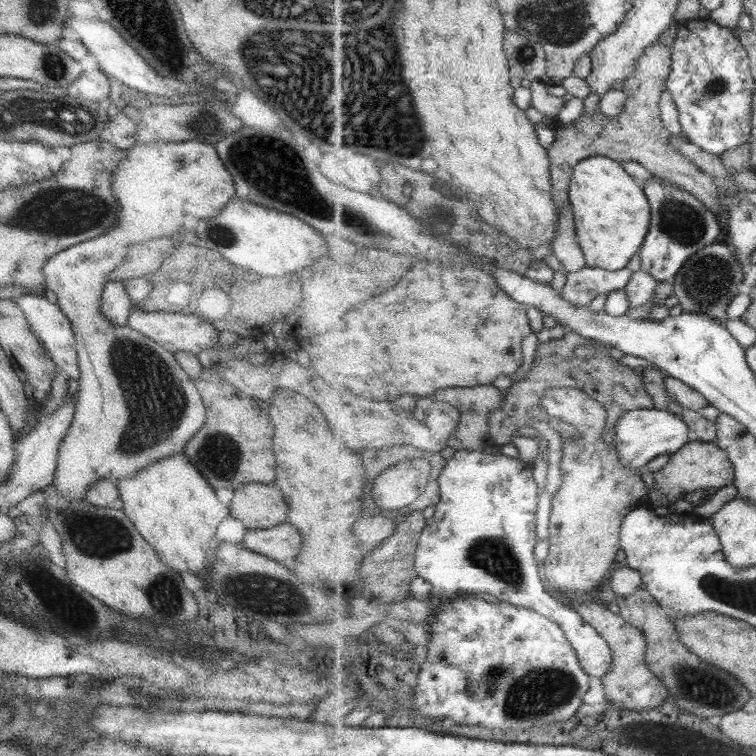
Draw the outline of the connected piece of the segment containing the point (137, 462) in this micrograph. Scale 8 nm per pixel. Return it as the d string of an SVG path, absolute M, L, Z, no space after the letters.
M195 140L183 142L159 141L151 142L151 144L133 144L133 146L126 151L125 157L117 162L117 168L113 170L113 178L111 178L111 182L109 182L109 189L113 191L114 198L117 199L119 210L121 210L121 213L118 215L116 226L102 236L97 236L96 238L85 240L73 246L68 246L57 252L57 254L51 256L42 267L47 290L52 291L56 295L57 306L61 309L65 317L69 319L69 323L71 323L78 368L80 370L79 378L76 380L78 382L78 389L73 410L73 418L71 418L71 422L69 422L69 428L67 428L65 436L63 436L61 442L59 442L55 475L53 481L49 484L49 489L47 489L47 491L55 491L57 495L63 495L65 499L83 499L89 485L102 480L102 478L106 478L106 480L115 478L118 481L123 478L132 478L137 471L149 465L149 463L163 457L181 453L189 438L191 438L205 422L206 410L205 406L203 406L201 396L199 392L197 392L193 380L190 379L181 366L177 364L173 353L165 350L163 346L159 346L159 344L148 340L145 336L130 330L127 325L115 326L113 322L109 322L109 320L101 314L99 301L101 300L101 289L107 282L107 274L111 274L112 271L120 265L121 260L125 257L125 253L127 253L127 249L129 249L129 245L146 242L153 238L163 238L163 236L169 236L169 234L175 234L175 232L179 230L179 224L183 223L183 216L187 216L187 214L191 214L191 216L195 216L195 218L215 217L221 211L221 208L229 203L231 198L234 198L235 185L233 184L233 179L229 172L227 172L227 169L225 169L225 165L219 160L214 145Z

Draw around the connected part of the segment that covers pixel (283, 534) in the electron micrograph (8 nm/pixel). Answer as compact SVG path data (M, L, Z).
M287 522L276 524L271 528L246 530L241 545L247 550L267 556L275 562L295 558L301 550L301 534Z

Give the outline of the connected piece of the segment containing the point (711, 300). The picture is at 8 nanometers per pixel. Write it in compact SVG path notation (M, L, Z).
M709 244L703 250L695 252L673 278L678 304L689 314L707 314L727 323L727 308L733 298L741 292L745 272L732 248L724 244Z

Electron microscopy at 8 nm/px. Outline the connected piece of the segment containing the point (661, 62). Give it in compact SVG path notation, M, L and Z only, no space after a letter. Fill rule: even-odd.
M677 23L661 35L659 41L649 46L647 51L637 61L637 70L633 76L625 79L623 91L626 93L626 109L617 116L609 118L599 110L593 115L583 114L575 122L563 124L558 121L555 126L555 144L548 148L551 159L551 174L553 181L553 197L558 210L564 210L569 204L570 176L579 162L592 156L608 156L616 161L637 161L655 177L667 180L681 187L697 199L701 199L718 218L726 214L725 194L718 186L717 180L707 174L679 152L671 142L672 132L665 128L662 121L660 102L661 96L667 90L667 77L672 71L672 47L677 39Z

